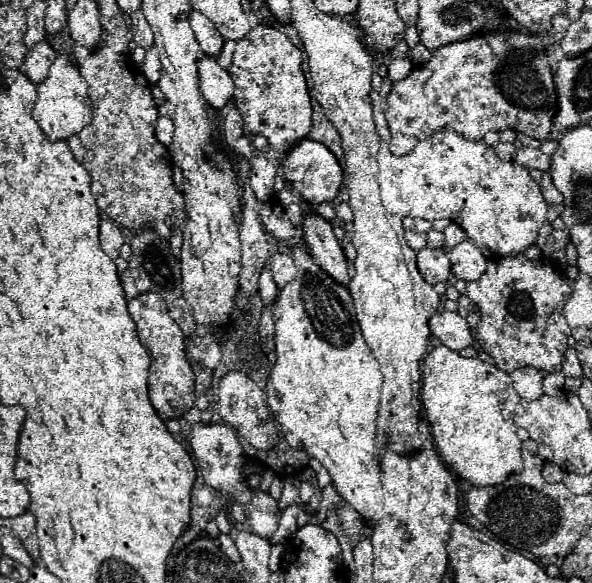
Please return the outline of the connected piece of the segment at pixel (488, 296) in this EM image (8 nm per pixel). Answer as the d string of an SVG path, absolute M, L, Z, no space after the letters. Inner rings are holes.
M522 254L490 258L484 276L468 282L466 288L468 298L480 308L478 344L492 356L496 368L508 374L522 366L532 366L540 372L560 370L570 338L570 326L562 316L562 308L572 290L554 266L534 262Z

